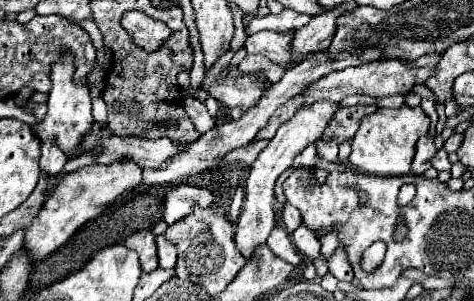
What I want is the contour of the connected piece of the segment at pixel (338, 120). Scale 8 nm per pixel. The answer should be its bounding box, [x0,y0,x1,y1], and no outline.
[323,106,377,142]

